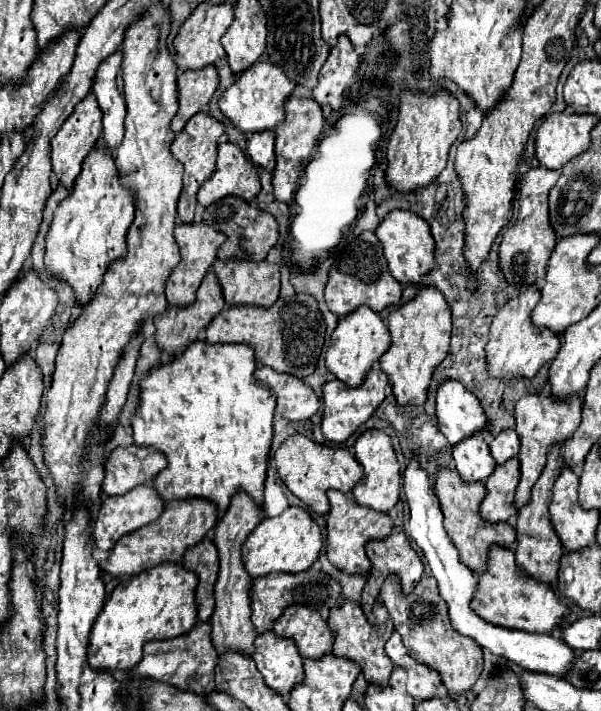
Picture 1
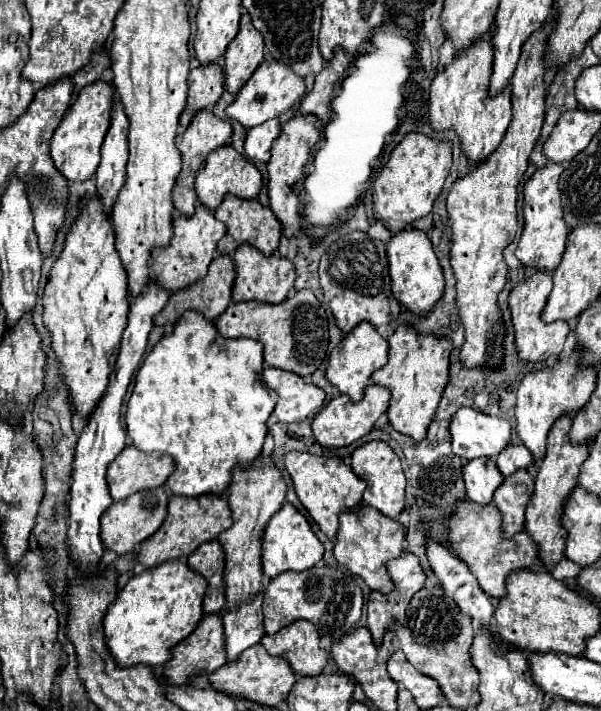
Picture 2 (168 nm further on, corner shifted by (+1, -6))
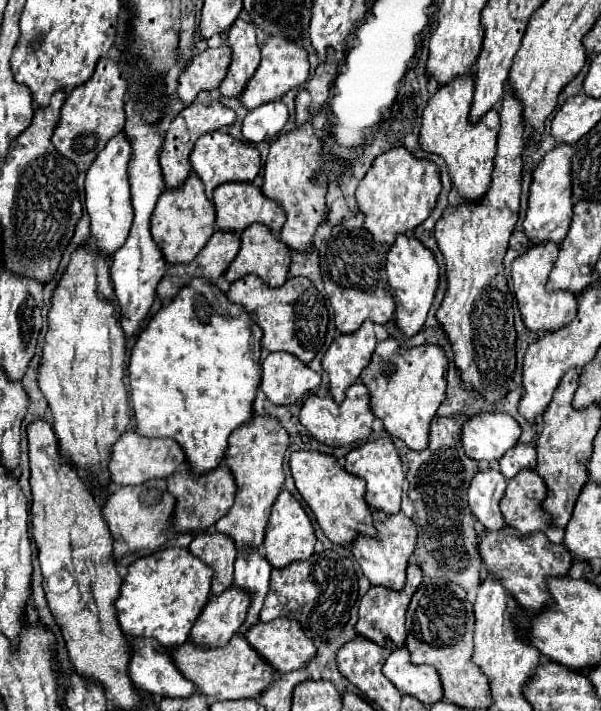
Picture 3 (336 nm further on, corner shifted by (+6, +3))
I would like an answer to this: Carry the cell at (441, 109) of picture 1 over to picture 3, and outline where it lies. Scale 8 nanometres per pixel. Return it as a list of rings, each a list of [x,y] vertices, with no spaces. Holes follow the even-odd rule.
[[[395,148],[377,156],[357,188],[357,208],[365,216],[365,228],[381,244],[393,244],[399,234],[421,226],[435,208],[441,192],[439,170],[429,160],[417,160],[409,150]]]

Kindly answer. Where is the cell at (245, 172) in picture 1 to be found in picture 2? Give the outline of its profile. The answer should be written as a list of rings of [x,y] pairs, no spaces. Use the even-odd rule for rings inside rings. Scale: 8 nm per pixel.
[[[224,145],[224,147],[216,149],[212,155],[208,155],[204,169],[196,175],[196,195],[198,195],[198,201],[208,211],[214,211],[222,203],[224,195],[228,195],[228,193],[232,193],[240,199],[256,199],[260,189],[262,189],[260,171],[256,167],[252,167],[252,163],[230,145]]]

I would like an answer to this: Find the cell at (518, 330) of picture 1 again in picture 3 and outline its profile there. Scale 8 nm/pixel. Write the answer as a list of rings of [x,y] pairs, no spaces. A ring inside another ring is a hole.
[[[547,242],[547,244],[537,244],[533,248],[529,248],[527,252],[523,252],[521,256],[517,256],[511,264],[511,278],[513,278],[513,288],[515,288],[515,298],[519,302],[519,310],[523,316],[525,326],[531,332],[551,332],[551,330],[559,330],[561,326],[567,326],[575,314],[577,314],[577,296],[571,294],[569,290],[547,290],[547,280],[549,280],[549,272],[555,264],[559,252],[559,244],[555,242]]]

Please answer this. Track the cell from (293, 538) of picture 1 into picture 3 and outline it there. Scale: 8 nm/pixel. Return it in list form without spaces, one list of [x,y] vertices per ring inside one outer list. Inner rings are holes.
[[[283,488],[279,492],[275,504],[273,504],[273,514],[271,514],[271,520],[269,520],[267,532],[265,532],[263,548],[265,548],[267,560],[271,562],[273,568],[285,568],[291,562],[307,560],[313,554],[315,542],[317,542],[317,538],[315,538],[315,532],[313,532],[309,516],[305,514],[303,506]]]

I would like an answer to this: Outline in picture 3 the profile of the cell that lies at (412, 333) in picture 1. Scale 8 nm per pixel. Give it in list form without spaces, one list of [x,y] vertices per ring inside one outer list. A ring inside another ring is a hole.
[[[387,338],[377,344],[369,366],[361,372],[361,382],[369,390],[371,412],[383,420],[385,430],[393,438],[403,440],[411,450],[425,450],[429,446],[429,424],[445,400],[447,364],[441,346],[423,344],[405,350],[393,338]]]

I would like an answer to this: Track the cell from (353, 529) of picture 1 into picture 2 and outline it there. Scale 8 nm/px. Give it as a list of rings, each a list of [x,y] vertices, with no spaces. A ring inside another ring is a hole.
[[[356,507],[350,511],[340,513],[340,529],[336,533],[336,545],[334,545],[334,557],[340,565],[344,565],[354,575],[360,575],[364,583],[374,589],[388,593],[392,589],[392,581],[386,571],[386,561],[392,557],[398,557],[402,553],[402,539],[404,539],[404,525],[382,515],[380,511],[372,507]]]

